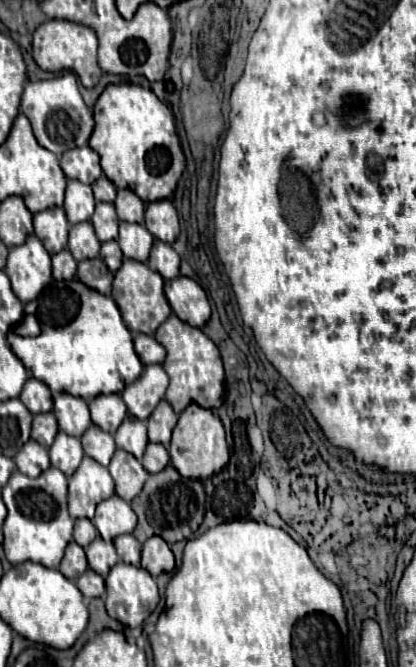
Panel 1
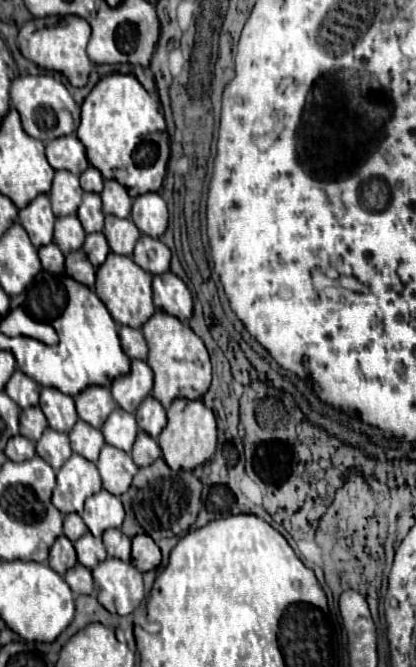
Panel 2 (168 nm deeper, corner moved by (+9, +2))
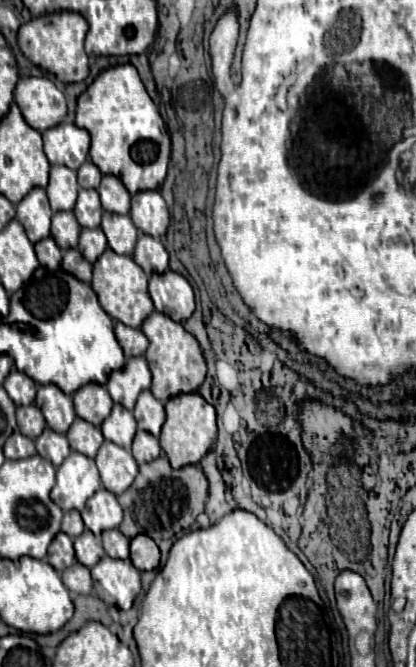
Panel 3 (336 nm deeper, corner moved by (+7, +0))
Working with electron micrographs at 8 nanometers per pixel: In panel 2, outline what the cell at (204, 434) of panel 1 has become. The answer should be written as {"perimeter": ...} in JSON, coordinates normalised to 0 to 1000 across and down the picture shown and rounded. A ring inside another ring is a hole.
{"perimeter":[[[423,598],[404,613],[404,637],[389,643],[380,655],[380,667],[409,703],[452,703],[462,706],[476,697],[490,697],[519,676],[519,625],[510,613],[500,613],[481,598]]]}

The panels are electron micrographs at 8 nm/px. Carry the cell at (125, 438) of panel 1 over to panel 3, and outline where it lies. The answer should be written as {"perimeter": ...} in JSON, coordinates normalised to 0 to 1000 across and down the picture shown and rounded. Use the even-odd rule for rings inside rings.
{"perimeter":[[[274,607],[269,619],[250,628],[240,643],[245,643],[245,652],[255,661],[269,661],[308,676],[317,667],[317,658],[327,652],[327,628],[322,628],[317,616],[303,616],[298,610]]]}

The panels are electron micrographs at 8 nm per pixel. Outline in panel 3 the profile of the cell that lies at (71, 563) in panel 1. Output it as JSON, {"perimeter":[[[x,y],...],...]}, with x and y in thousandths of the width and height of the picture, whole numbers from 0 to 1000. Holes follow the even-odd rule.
{"perimeter":[[[139,799],[130,814],[115,823],[115,844],[149,859],[159,850],[168,850],[183,841],[178,835],[178,820],[173,820],[173,808],[159,799]]]}

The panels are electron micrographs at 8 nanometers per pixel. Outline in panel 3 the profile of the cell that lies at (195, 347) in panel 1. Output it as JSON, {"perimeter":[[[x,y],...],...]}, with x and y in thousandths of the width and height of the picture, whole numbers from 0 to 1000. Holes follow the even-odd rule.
{"perimeter":[[[370,466],[346,484],[341,496],[361,511],[351,523],[351,541],[365,556],[365,592],[399,604],[428,589],[471,589],[495,568],[495,538],[481,514],[462,499],[452,499],[433,484],[418,484],[404,472]]]}

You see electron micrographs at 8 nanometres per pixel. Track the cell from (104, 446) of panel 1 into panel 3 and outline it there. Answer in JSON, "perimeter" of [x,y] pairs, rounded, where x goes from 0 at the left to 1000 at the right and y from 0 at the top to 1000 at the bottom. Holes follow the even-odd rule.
{"perimeter":[[[183,628],[168,640],[168,646],[159,649],[163,661],[168,661],[168,673],[188,676],[216,688],[231,685],[240,667],[250,664],[250,652],[236,640],[226,640],[221,634],[207,634],[202,628]]]}

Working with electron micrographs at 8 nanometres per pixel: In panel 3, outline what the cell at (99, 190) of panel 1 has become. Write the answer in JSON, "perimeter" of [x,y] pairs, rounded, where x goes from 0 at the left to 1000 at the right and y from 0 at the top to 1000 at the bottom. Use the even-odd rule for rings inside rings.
{"perimeter":[[[207,241],[192,253],[188,253],[188,277],[192,280],[212,280],[212,283],[236,283],[245,271],[245,259],[236,256],[236,250],[226,250],[226,244]]]}

